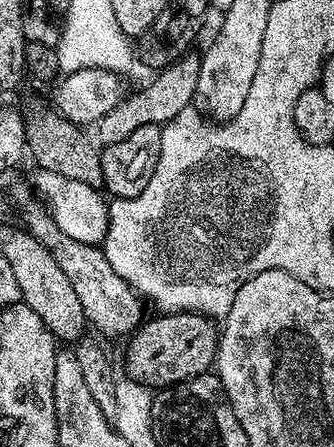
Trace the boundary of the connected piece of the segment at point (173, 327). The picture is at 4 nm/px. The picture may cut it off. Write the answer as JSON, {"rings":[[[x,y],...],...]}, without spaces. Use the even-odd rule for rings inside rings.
{"rings":[[[166,312],[163,315],[151,322],[143,321],[126,348],[125,377],[141,382],[154,392],[189,383],[192,378],[202,378],[205,370],[215,365],[220,337],[207,315],[197,312]]]}

